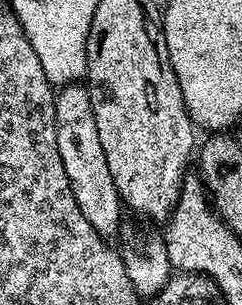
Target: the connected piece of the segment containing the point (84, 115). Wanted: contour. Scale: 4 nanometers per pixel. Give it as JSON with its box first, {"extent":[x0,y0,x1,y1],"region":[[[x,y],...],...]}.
{"extent":[54,82,124,239],"region":[[[70,82],[54,97],[54,120],[56,121],[56,149],[60,149],[60,161],[70,182],[80,213],[105,239],[112,239],[122,227],[124,204],[118,197],[112,173],[108,173],[108,160],[100,146],[100,132],[96,129],[96,113],[92,113],[90,92],[81,82]]]}

